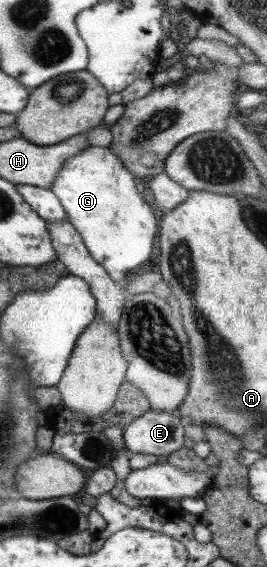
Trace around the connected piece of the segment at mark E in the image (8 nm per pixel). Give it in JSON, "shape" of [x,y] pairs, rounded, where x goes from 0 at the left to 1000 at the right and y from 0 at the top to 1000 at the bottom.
{"shape":[[[659,725],[539,727],[461,755],[464,790],[483,801],[551,797],[614,810],[678,790],[685,755],[700,748],[697,737],[678,737]]]}

